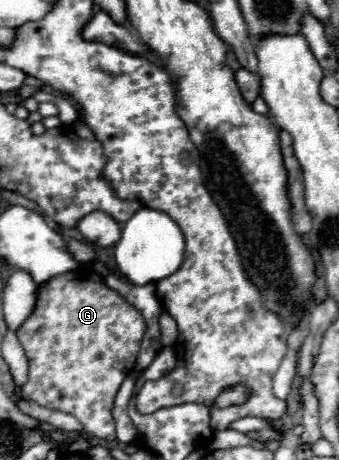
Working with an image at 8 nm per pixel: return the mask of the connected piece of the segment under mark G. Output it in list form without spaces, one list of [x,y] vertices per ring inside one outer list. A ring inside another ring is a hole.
[[[78,268],[78,270],[72,270],[72,272],[66,272],[66,274],[60,274],[56,278],[50,278],[46,284],[42,284],[38,288],[38,302],[36,302],[36,310],[32,312],[32,316],[24,322],[24,326],[20,326],[20,334],[16,330],[16,336],[20,336],[20,344],[26,352],[26,358],[28,358],[28,366],[30,366],[30,374],[28,374],[28,382],[20,388],[20,396],[22,398],[28,398],[28,400],[34,400],[38,402],[40,406],[46,406],[50,410],[60,410],[60,412],[66,412],[66,414],[72,414],[80,420],[80,424],[84,426],[82,428],[82,434],[88,436],[88,438],[98,438],[98,440],[106,440],[106,442],[112,442],[116,440],[116,428],[114,428],[114,416],[112,416],[112,406],[114,406],[114,398],[116,398],[116,392],[122,384],[122,380],[134,370],[136,366],[136,356],[138,356],[138,350],[140,350],[140,340],[144,336],[144,330],[146,330],[146,324],[144,324],[144,318],[140,316],[140,312],[136,308],[132,308],[120,294],[116,294],[114,290],[110,290],[104,282],[104,278],[90,270],[90,268]]]

